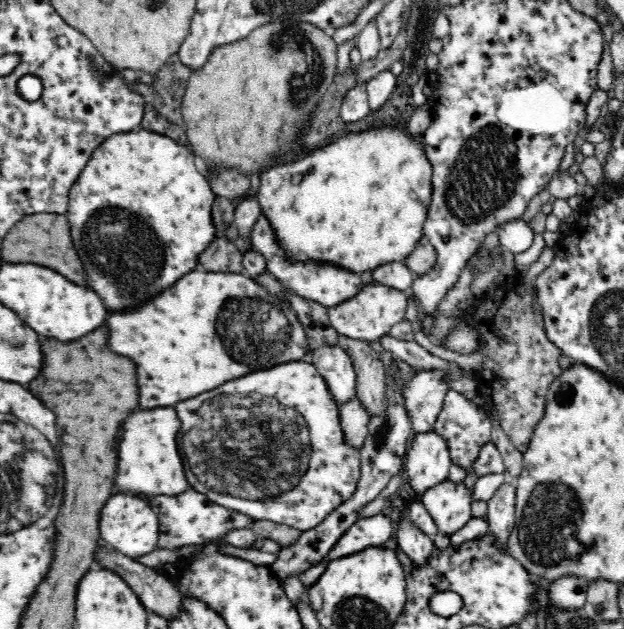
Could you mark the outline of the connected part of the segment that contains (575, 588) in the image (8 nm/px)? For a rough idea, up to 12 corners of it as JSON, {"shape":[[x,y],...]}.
{"shape":[[574,576],[551,583],[548,603],[582,609],[589,584]]}

